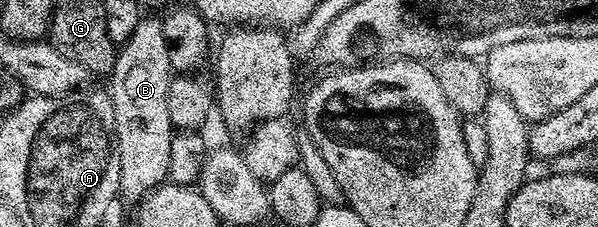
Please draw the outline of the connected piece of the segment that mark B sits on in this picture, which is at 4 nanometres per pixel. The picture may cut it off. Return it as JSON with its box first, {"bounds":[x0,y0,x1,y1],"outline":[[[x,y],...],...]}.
{"bounds":[109,17,173,200],"outline":[[[140,17],[133,36],[118,47],[115,66],[109,75],[115,135],[121,156],[119,194],[122,197],[142,200],[168,181],[169,144],[173,133],[168,107],[172,77],[162,21],[158,17]]]}

